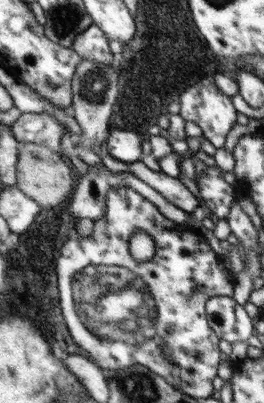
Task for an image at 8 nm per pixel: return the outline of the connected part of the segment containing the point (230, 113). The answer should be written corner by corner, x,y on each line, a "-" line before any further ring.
211,77
202,78
198,84
187,87
178,96
178,103
180,118
195,123
201,129
202,137
206,138
216,149
222,148
228,131
236,123
236,111
231,105
230,98
212,83

